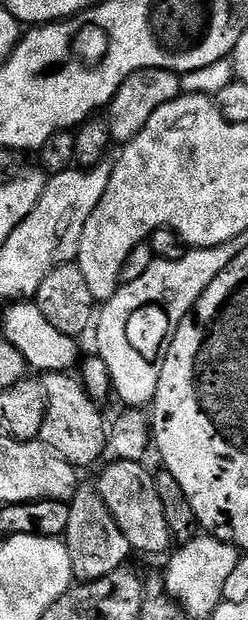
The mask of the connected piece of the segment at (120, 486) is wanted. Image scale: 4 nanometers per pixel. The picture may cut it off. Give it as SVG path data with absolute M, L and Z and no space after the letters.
M112 461L110 465L104 468L97 489L113 520L117 520L117 528L125 532L132 551L166 555L172 549L173 539L169 520L165 520L165 508L161 508L161 496L157 496L155 474L147 471L143 462Z

